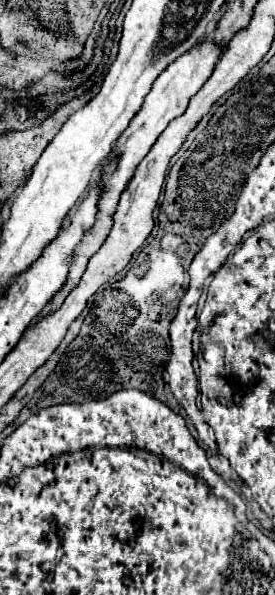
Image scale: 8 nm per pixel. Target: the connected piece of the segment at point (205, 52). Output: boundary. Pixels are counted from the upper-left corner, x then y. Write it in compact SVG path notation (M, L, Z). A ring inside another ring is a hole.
M207 38L203 42L197 42L195 46L191 46L191 50L187 50L185 54L181 54L175 62L171 62L171 66L167 66L167 70L163 70L163 74L155 80L155 86L151 88L151 92L147 94L141 110L135 114L135 118L131 120L131 124L127 126L127 130L119 136L117 140L117 146L115 150L107 156L113 158L113 156L119 156L119 166L117 170L111 174L111 176L105 176L103 178L103 184L105 184L105 192L103 192L103 200L99 202L99 214L97 214L97 222L95 226L87 232L87 236L83 238L83 244L77 248L75 252L75 262L71 264L71 270L69 270L69 276L67 276L67 282L65 286L59 290L59 294L55 294L55 298L51 300L51 304L47 306L45 312L53 312L59 308L59 302L63 302L63 298L67 298L67 292L71 290L71 286L75 286L87 266L87 260L91 258L91 254L95 254L95 250L99 250L99 246L103 244L103 238L107 238L107 232L111 230L111 214L115 212L117 208L117 202L119 202L119 194L125 190L127 182L133 178L133 172L137 168L137 164L143 160L143 156L151 150L151 146L155 144L155 140L159 138L159 134L167 128L167 124L171 120L175 120L177 116L181 116L189 104L189 100L201 90L201 86L207 82L207 78L211 78L219 58L223 56L225 48L219 46L213 38Z

